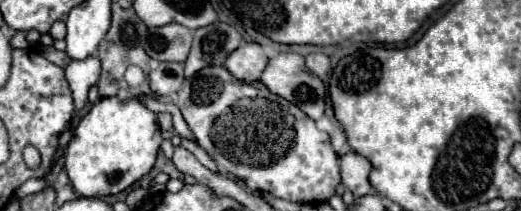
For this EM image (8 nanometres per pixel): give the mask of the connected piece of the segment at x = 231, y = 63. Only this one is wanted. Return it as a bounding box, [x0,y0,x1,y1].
[225,43,269,83]

